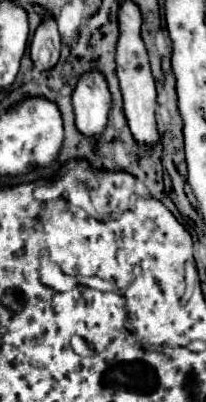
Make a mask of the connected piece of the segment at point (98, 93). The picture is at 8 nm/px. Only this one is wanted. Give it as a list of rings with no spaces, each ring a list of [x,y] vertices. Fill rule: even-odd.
[[[95,69],[85,73],[73,91],[77,131],[85,137],[101,137],[107,127],[111,93],[105,77]]]

